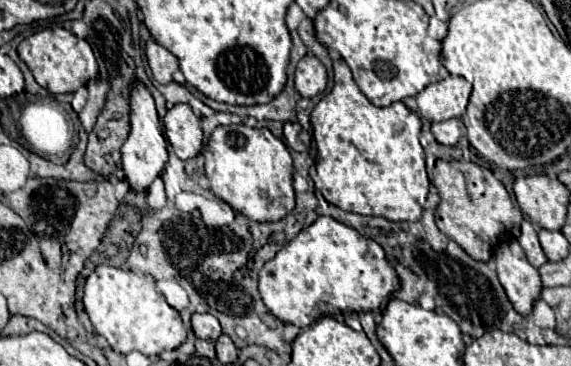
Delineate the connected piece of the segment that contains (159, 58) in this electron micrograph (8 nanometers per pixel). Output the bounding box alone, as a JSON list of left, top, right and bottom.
[146,41,178,83]

